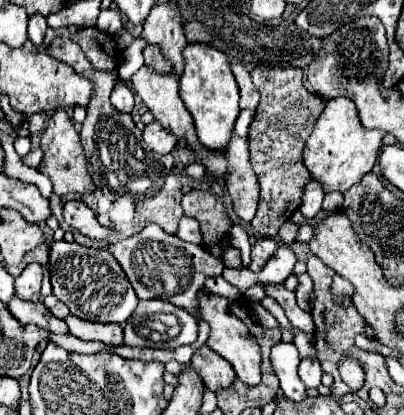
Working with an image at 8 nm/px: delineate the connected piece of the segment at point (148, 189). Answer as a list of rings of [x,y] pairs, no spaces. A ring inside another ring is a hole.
[[[54,38],[46,52],[52,58],[70,64],[78,74],[94,82],[94,92],[86,106],[88,116],[82,124],[80,138],[90,164],[90,174],[96,184],[96,192],[88,198],[88,202],[96,210],[98,222],[114,230],[114,236],[110,236],[106,242],[118,242],[134,236],[150,222],[156,222],[168,234],[176,234],[178,220],[182,218],[182,182],[172,172],[174,158],[172,154],[156,158],[142,140],[142,132],[132,122],[130,114],[122,114],[110,104],[110,92],[118,80],[118,74],[114,70],[94,70],[80,46],[68,38]],[[162,206],[166,212],[162,212]]]

